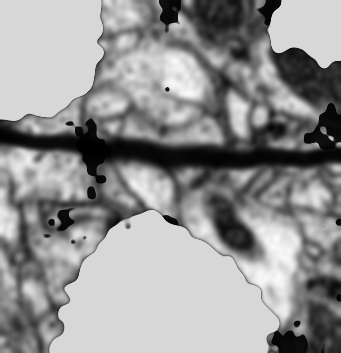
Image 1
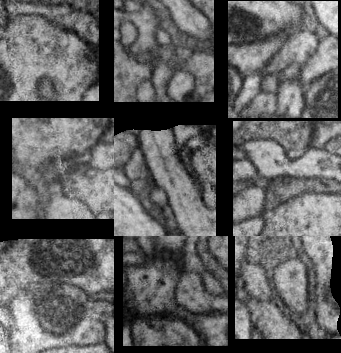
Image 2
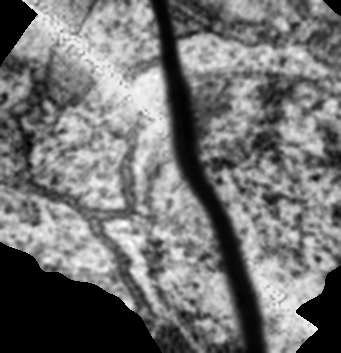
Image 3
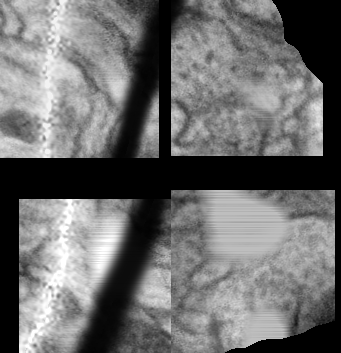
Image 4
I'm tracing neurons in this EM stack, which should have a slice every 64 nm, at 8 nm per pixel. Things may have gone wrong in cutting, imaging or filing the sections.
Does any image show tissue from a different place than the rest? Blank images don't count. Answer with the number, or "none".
3

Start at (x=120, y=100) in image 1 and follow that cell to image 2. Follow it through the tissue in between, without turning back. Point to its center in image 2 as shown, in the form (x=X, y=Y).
(x=105, y=155)

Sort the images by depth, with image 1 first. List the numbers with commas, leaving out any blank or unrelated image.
1, 4, 2

